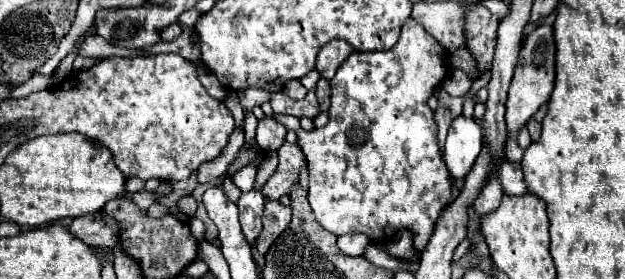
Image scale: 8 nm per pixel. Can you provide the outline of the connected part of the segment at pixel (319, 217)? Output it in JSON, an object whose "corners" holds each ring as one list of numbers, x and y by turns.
{"corners":[[408,17,402,25,398,43,388,51,352,53,338,73,330,79,332,105,328,109,330,121,322,129,310,133,302,131,299,119,291,115,273,117,288,129,298,133,298,145,308,159,308,201,316,221,330,233,364,233,372,243,384,245,394,233,410,229,414,235,414,249,424,251,434,231,434,223,442,207,450,199,448,169,440,157,436,141,434,113,426,105,434,87,446,77,446,51,422,25]]}

